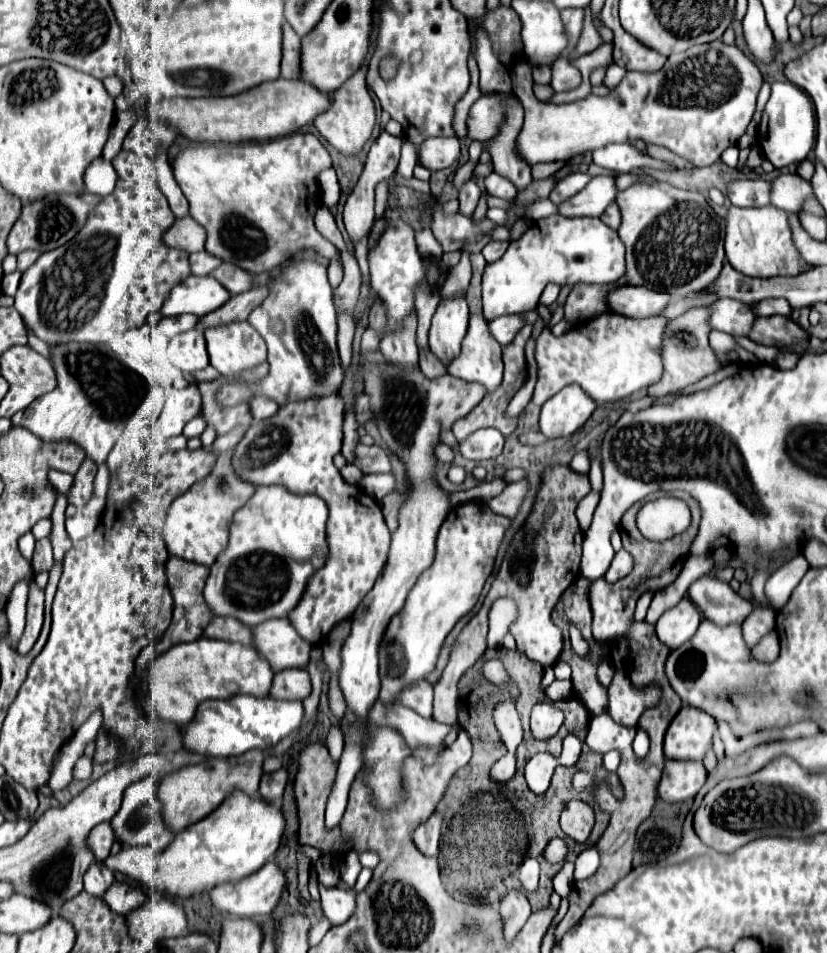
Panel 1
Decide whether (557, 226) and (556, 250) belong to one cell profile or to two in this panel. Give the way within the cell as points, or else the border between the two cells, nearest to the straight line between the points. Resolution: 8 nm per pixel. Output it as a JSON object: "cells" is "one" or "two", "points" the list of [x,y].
{"cells":"one","points":[[557,238]]}

